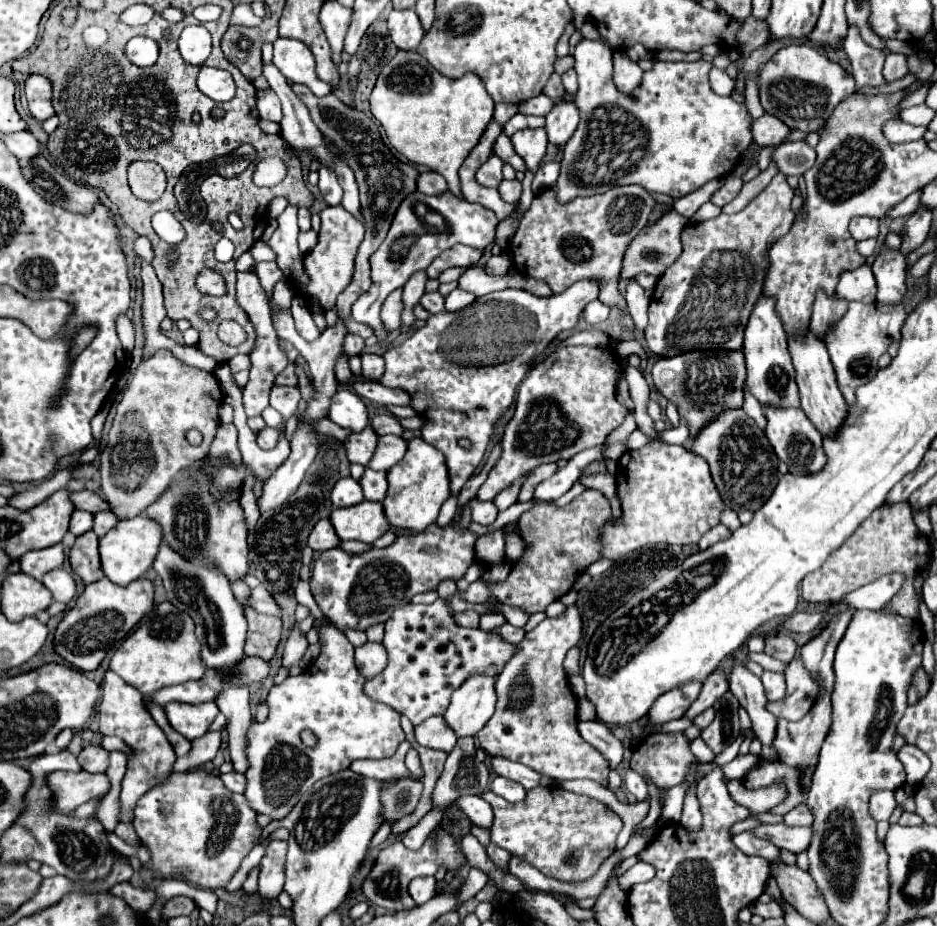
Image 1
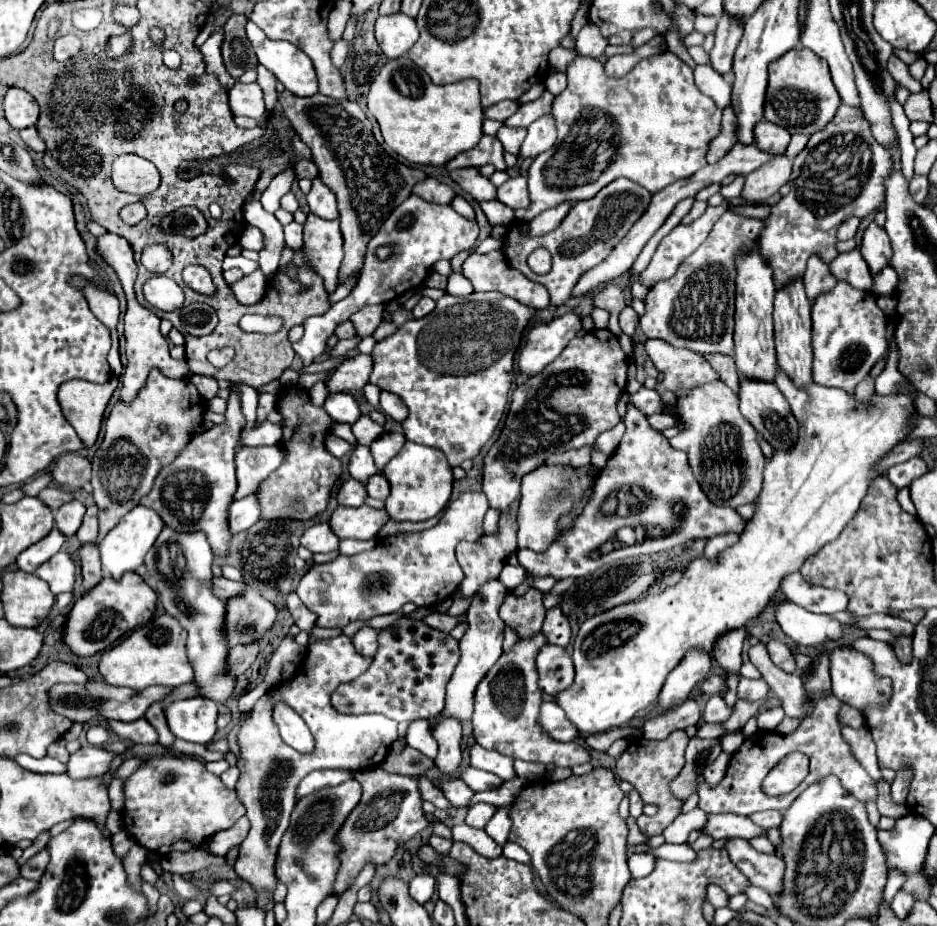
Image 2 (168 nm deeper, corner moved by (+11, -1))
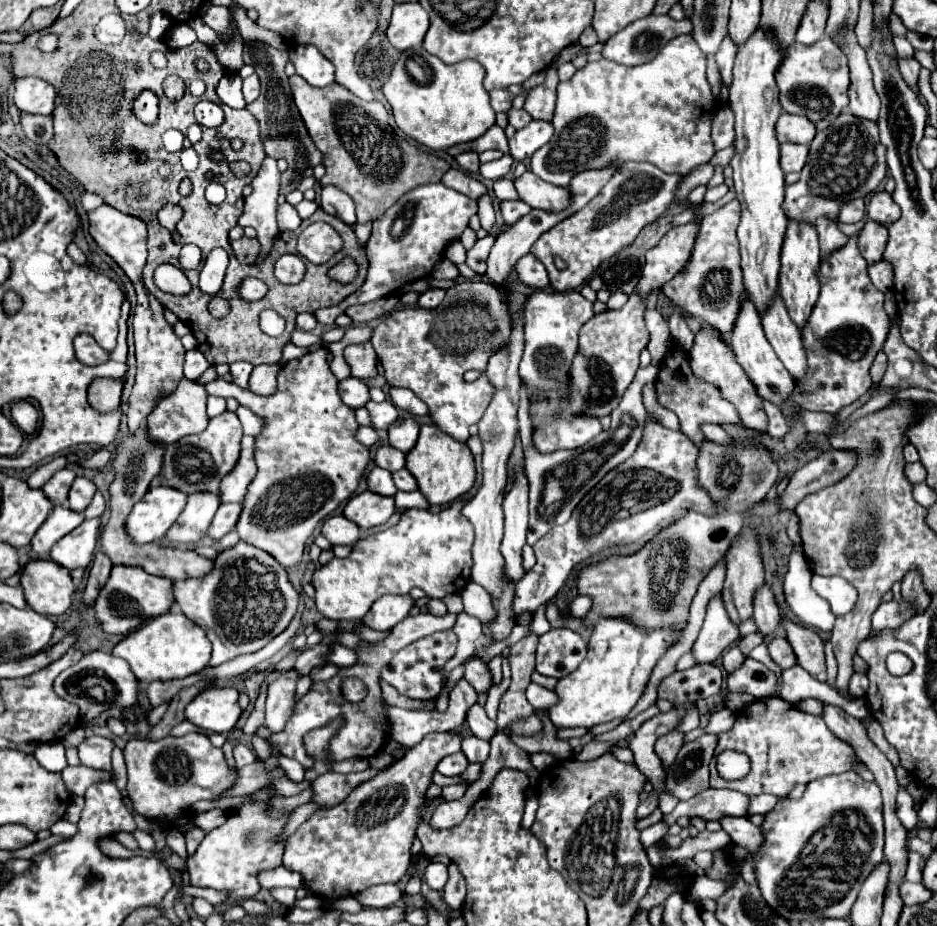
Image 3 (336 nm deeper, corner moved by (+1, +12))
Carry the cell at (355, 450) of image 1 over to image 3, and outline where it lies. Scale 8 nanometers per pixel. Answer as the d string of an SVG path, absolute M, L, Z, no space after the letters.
M386 445L386 447L380 447L378 453L376 453L376 465L382 467L382 469L388 469L390 473L398 471L398 469L404 469L406 465L406 453Z

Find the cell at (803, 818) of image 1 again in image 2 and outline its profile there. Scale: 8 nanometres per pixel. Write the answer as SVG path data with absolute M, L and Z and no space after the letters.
M768 810L768 812L756 812L750 816L758 826L762 826L764 830L770 830L770 828L780 828L780 822L782 822L782 812L778 810Z

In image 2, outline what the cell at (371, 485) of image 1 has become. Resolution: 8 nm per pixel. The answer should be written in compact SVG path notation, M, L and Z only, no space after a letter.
M376 474L372 478L368 478L368 482L364 484L366 492L370 498L378 498L378 500L386 500L388 498L388 480L382 474Z

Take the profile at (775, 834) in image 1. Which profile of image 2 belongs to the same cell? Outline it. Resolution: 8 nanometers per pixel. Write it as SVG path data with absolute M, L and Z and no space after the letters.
M712 814L704 828L714 840L718 838L744 838L752 840L756 836L766 836L766 830L760 830L750 818L738 814Z

